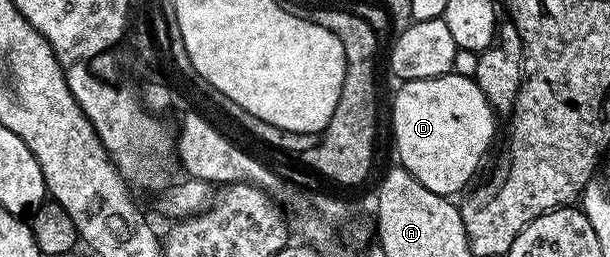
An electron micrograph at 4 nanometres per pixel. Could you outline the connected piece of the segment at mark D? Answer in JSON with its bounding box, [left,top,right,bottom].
[392,74,497,197]

